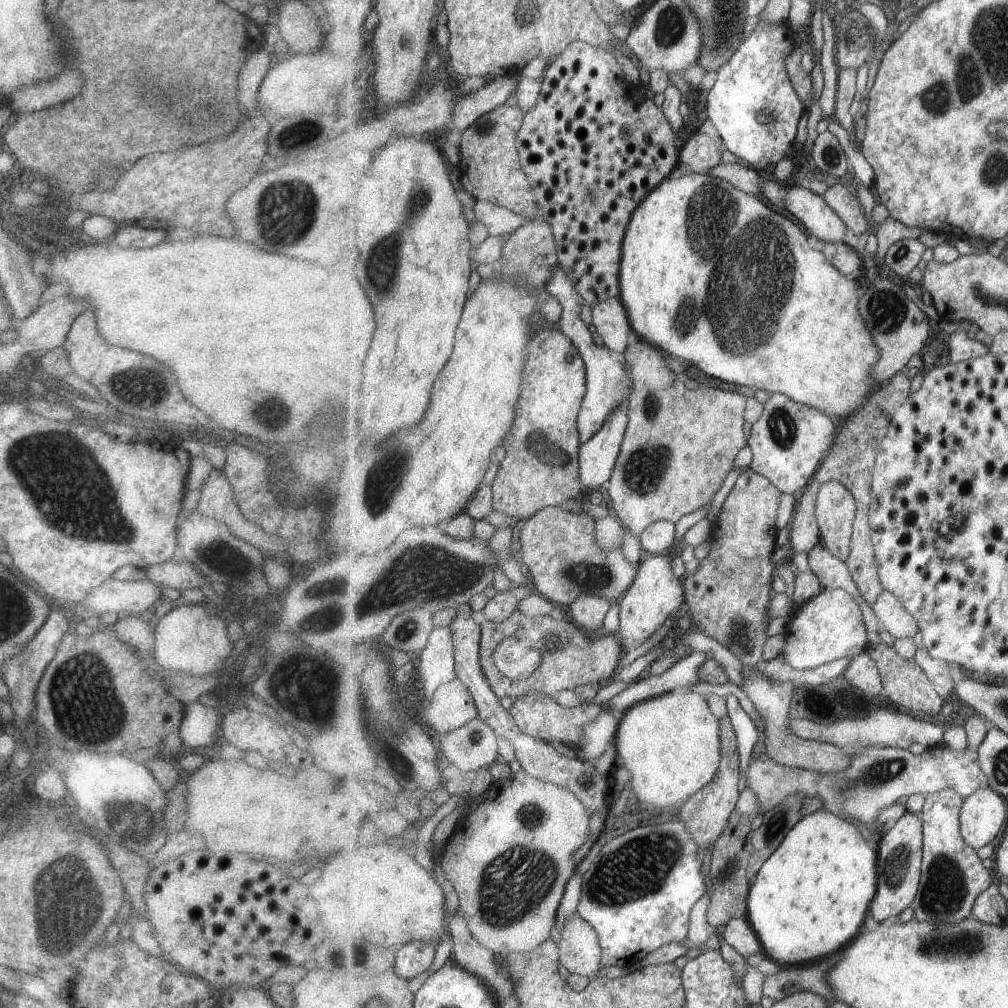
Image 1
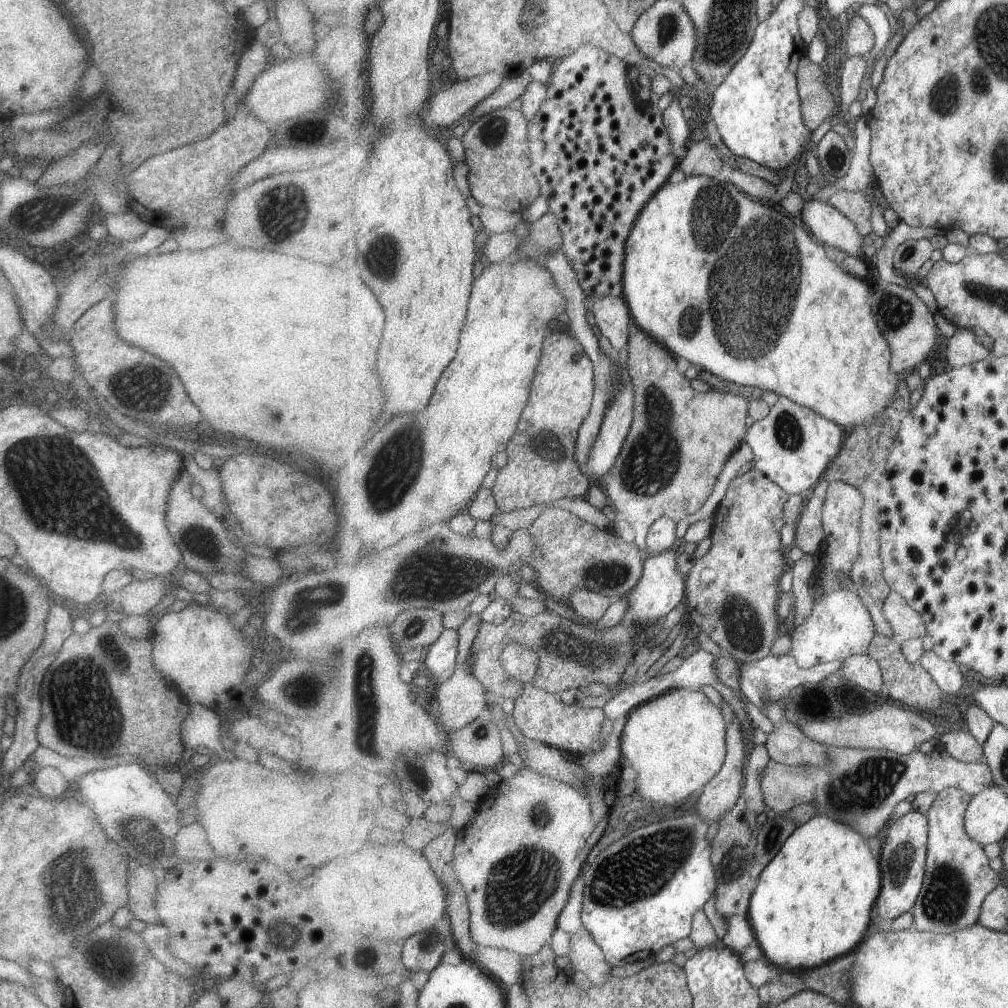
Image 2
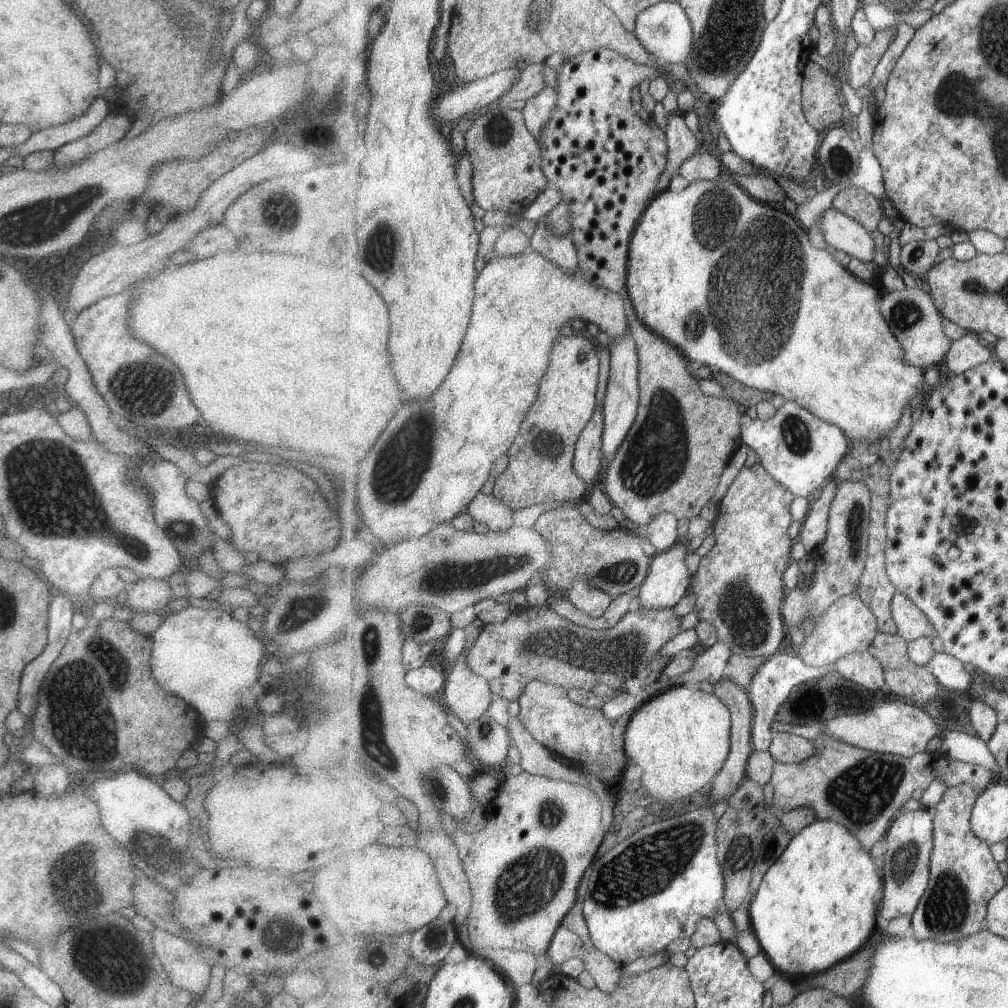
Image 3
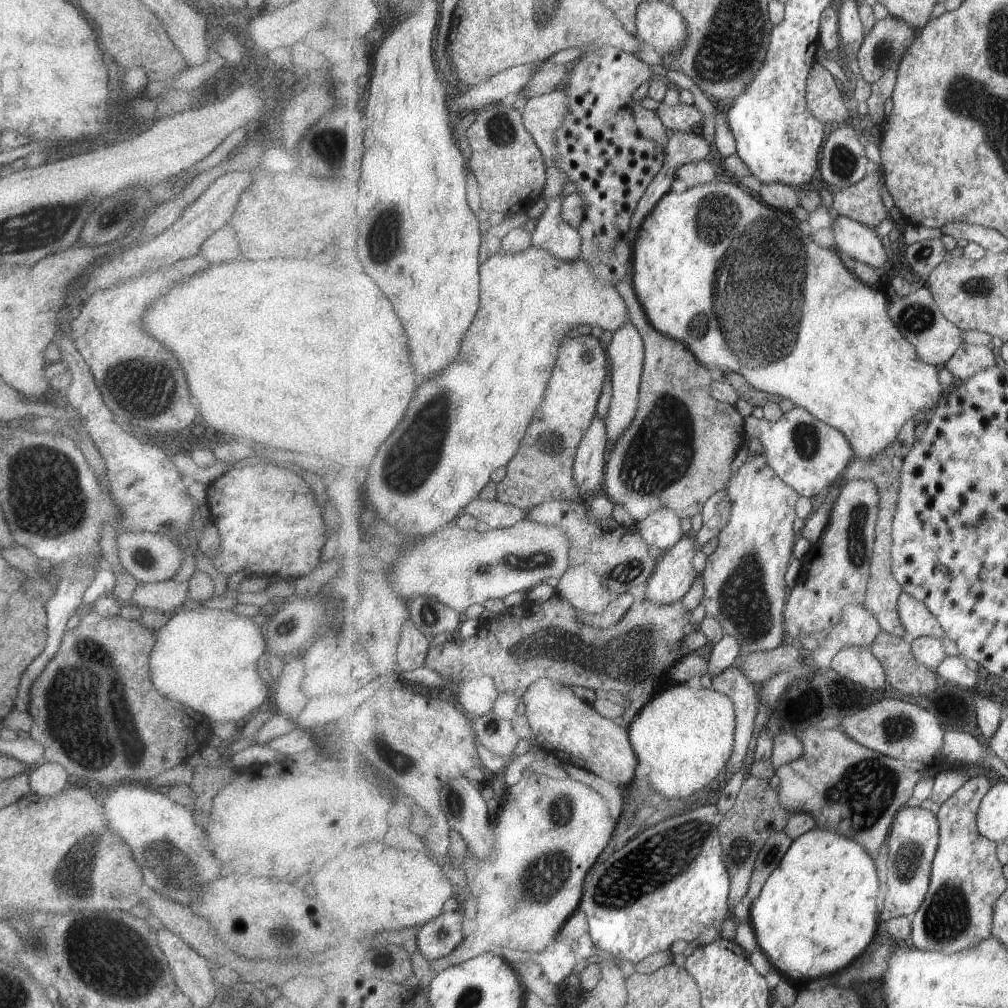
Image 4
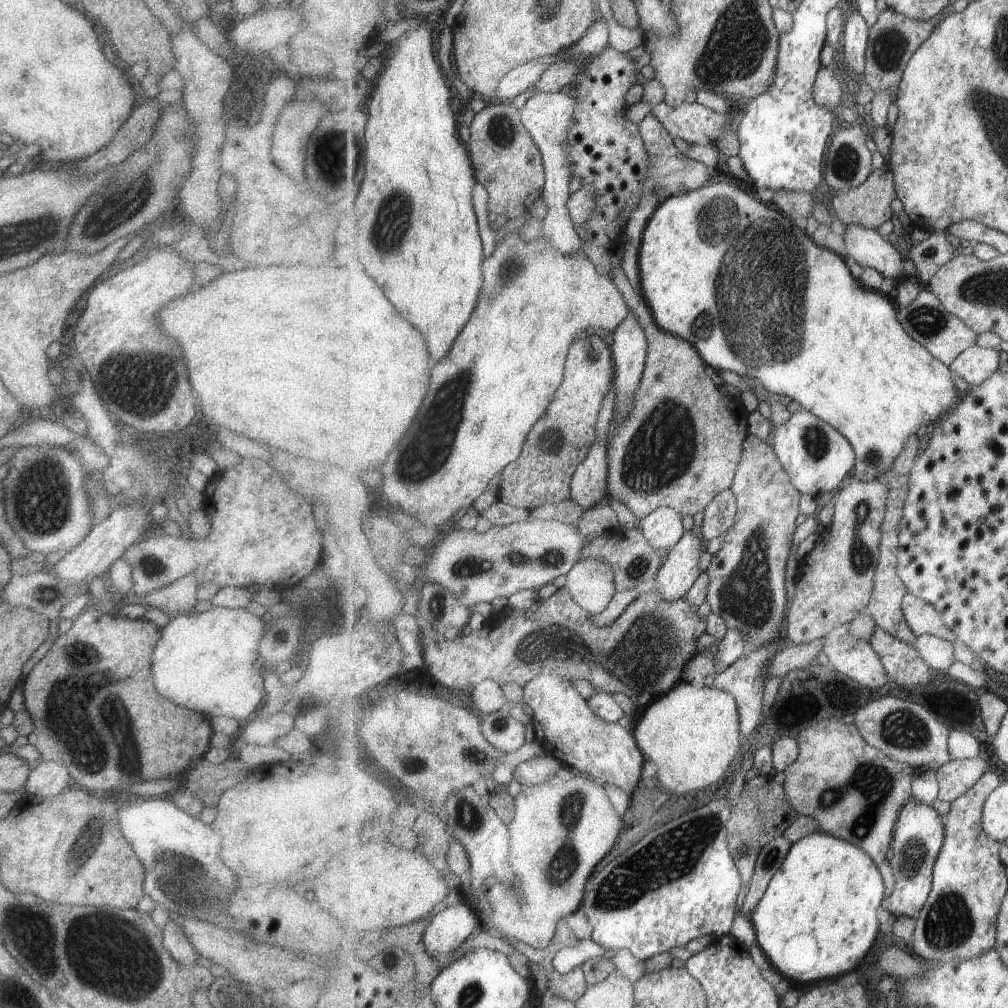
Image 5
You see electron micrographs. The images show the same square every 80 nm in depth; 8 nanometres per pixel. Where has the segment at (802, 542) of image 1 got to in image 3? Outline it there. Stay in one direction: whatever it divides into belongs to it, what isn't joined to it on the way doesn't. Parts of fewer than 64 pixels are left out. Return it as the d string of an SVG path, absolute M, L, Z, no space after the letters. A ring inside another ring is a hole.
M835 478L829 479L822 486L821 496L810 508L806 519L801 524L800 539L805 543L809 553L825 539L828 516L830 515L830 508L835 500L838 486L839 481Z

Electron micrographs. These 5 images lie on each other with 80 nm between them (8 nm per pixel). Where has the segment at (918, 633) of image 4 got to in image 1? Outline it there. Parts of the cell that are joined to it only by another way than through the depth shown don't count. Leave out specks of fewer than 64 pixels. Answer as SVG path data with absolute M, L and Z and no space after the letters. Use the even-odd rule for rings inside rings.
M884 590L872 609L880 626L885 626L896 639L913 637L920 632L920 622L891 591Z

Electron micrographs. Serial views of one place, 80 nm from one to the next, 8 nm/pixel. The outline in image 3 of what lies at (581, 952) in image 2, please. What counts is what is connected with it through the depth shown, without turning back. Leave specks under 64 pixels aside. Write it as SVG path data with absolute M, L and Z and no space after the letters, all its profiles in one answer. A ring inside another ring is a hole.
M597 948L585 953L583 959L586 960L585 969L589 969L595 977L595 988L607 994L613 994L623 975L622 965L617 964L610 956Z

